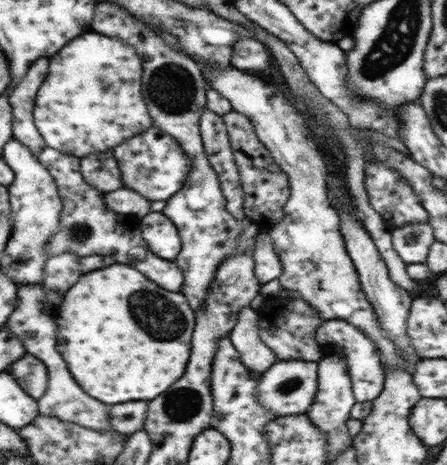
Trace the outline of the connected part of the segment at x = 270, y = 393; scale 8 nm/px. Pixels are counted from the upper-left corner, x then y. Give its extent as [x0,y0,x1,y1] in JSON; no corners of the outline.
[257,360,318,417]

